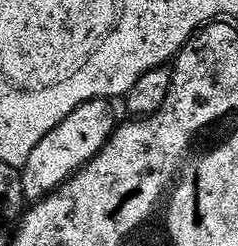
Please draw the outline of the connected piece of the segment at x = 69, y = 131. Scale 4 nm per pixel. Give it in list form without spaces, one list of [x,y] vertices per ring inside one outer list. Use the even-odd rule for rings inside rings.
[[[102,99],[86,100],[84,104],[78,104],[30,145],[29,151],[22,161],[22,163],[24,162],[23,173],[17,176],[17,184],[20,184],[31,195],[31,198],[42,198],[48,192],[54,191],[80,165],[90,161],[99,149],[108,143],[107,108],[103,104],[106,103]]]

